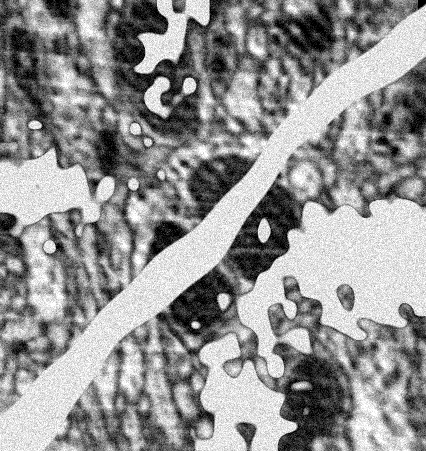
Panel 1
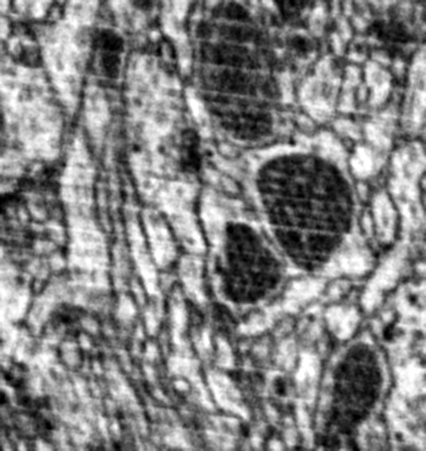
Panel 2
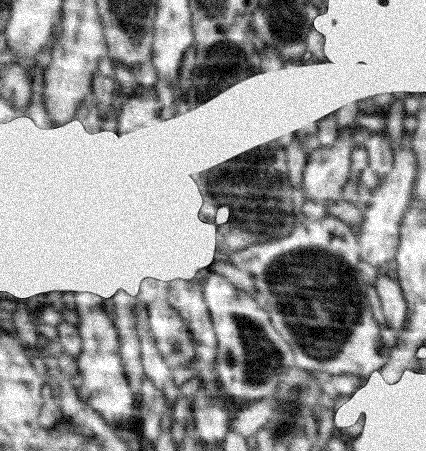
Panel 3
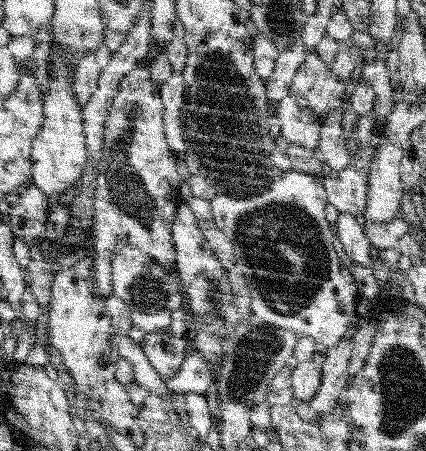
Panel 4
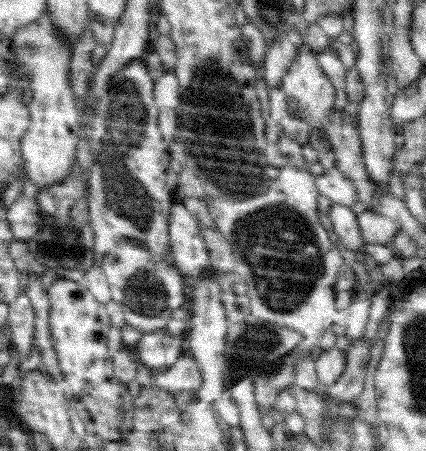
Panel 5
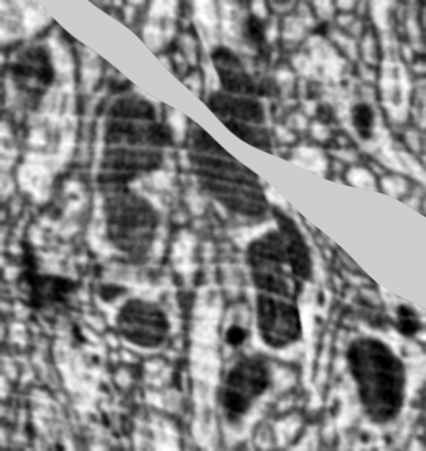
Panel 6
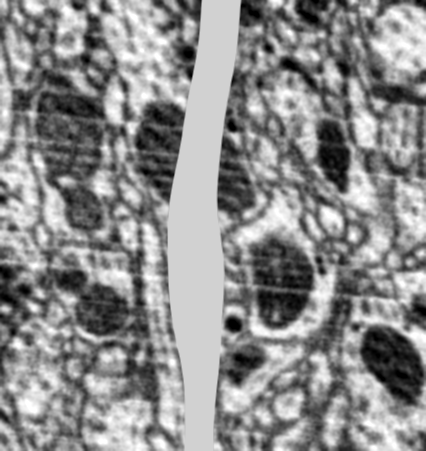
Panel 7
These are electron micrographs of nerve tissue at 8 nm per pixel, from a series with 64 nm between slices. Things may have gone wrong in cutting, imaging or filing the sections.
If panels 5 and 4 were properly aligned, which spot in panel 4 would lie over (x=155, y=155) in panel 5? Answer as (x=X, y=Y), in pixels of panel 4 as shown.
(x=162, y=154)

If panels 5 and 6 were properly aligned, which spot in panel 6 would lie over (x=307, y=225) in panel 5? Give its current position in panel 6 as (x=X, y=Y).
(x=297, y=226)

